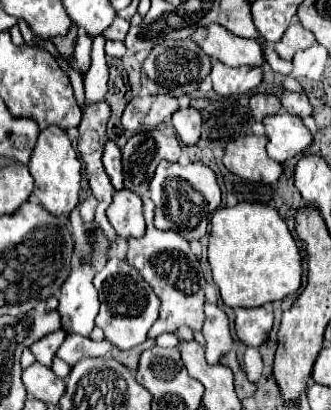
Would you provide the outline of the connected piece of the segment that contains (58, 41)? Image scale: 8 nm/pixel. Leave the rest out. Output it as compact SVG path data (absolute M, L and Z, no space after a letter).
M71 25L69 33L65 37L55 37L51 43L57 47L57 51L63 57L71 57L73 49L75 49L75 41L77 41L77 25Z

